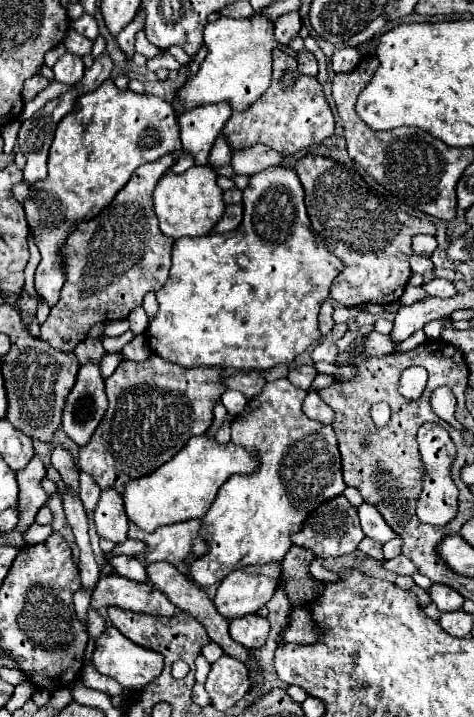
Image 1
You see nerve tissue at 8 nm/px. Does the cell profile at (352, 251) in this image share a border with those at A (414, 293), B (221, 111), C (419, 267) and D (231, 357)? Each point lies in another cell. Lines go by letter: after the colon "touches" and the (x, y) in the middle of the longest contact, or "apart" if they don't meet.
A: touches (402, 293)
B: apart
C: touches (409, 264)
D: touches (317, 234)

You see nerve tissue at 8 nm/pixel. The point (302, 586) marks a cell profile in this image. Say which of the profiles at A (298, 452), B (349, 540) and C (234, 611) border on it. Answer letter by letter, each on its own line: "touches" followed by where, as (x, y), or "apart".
A: touches (285, 554)
B: touches (306, 549)
C: touches (280, 575)

